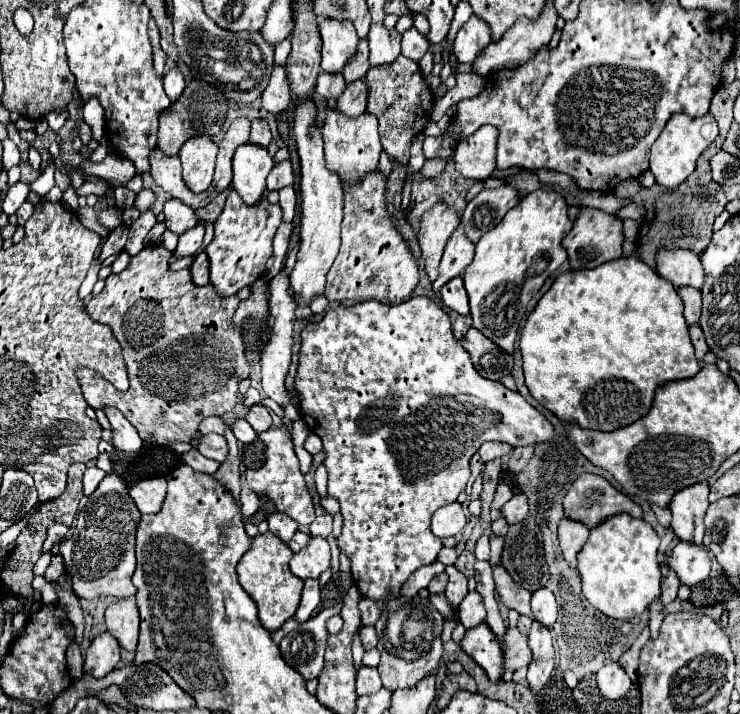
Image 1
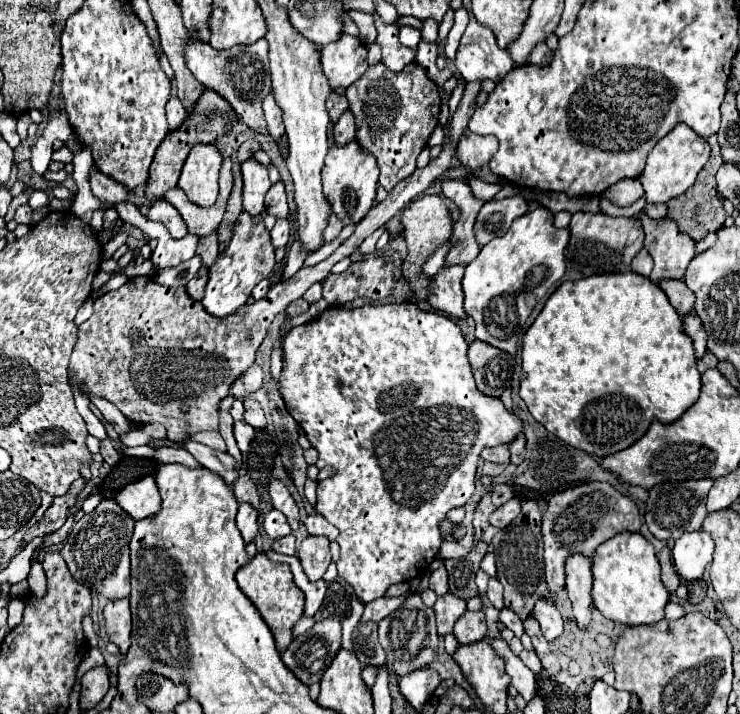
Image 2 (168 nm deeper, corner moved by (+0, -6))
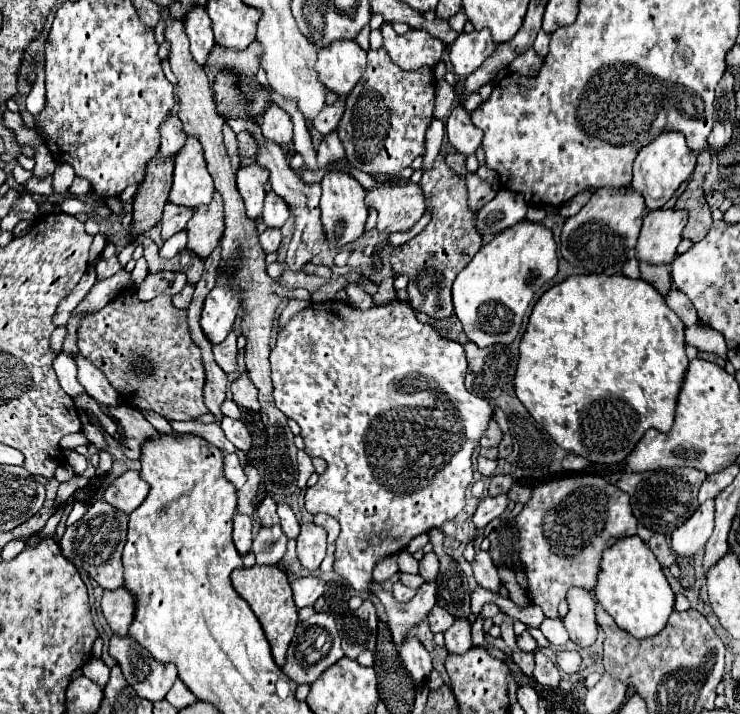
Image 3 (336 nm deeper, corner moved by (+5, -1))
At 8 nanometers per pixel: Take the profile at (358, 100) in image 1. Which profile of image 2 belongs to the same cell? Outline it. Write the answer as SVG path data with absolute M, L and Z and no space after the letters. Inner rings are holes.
M345 110L333 128L333 140L337 144L347 144L349 140L355 138L355 130L357 130L355 128L355 116L351 114L351 110Z

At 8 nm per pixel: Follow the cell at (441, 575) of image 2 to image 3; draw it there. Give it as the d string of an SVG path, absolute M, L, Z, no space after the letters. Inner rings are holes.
M434 551L424 553L422 561L420 561L420 575L424 577L424 581L434 581L438 575L438 557Z

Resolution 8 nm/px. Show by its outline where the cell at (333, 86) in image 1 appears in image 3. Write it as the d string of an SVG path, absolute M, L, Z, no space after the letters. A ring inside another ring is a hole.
M338 99L338 101L332 103L332 105L326 105L326 107L318 113L318 117L314 119L316 131L320 131L322 135L328 135L328 133L336 131L342 113L344 113L344 99Z

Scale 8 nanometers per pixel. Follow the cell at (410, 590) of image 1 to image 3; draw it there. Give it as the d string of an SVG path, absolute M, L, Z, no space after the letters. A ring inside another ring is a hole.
M398 553L384 558L374 568L374 579L386 581L399 571L397 559Z

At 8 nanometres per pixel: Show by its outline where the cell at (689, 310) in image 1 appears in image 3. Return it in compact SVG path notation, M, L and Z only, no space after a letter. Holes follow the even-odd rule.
M640 261L640 279L644 279L646 283L650 283L660 295L666 295L672 287L672 279L670 279L670 271L666 265L650 265Z

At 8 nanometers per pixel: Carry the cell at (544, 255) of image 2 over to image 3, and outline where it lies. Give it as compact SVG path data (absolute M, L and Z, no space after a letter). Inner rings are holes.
M520 221L498 233L472 257L454 281L454 315L460 319L466 337L482 349L496 343L508 345L516 339L534 293L558 271L554 235L548 229L536 233L536 227L536 223Z

